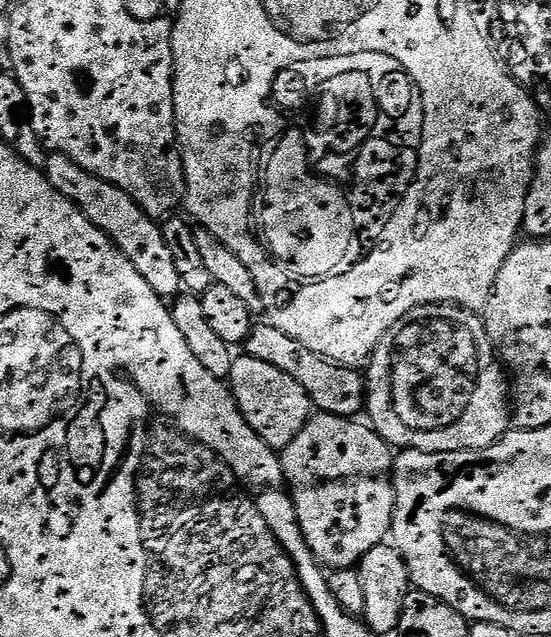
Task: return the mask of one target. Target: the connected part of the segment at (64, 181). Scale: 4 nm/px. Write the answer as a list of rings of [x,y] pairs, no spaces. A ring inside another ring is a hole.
[[[52,152],[47,161],[45,176],[47,182],[61,195],[65,195],[75,206],[89,218],[115,246],[123,252],[125,259],[137,267],[137,271],[157,291],[157,295],[164,299],[174,299],[180,296],[181,286],[177,267],[165,247],[162,228],[151,218],[145,215],[143,208],[126,193],[113,183],[102,181],[91,173],[85,172],[77,163],[64,157],[62,153]]]

